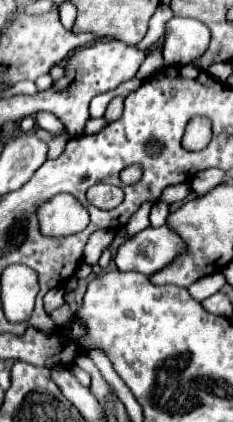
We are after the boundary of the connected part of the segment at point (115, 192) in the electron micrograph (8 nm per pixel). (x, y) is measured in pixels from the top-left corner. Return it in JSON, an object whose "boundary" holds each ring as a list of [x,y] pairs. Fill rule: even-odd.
{"boundary":[[[108,184],[108,190],[92,190],[92,204],[100,210],[116,208],[122,200],[124,200],[124,192],[118,186]]]}

